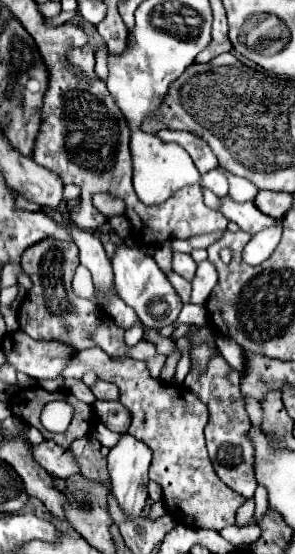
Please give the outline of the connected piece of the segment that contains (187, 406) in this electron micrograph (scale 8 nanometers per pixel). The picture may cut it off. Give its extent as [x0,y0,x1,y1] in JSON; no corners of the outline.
[63,348,245,530]

